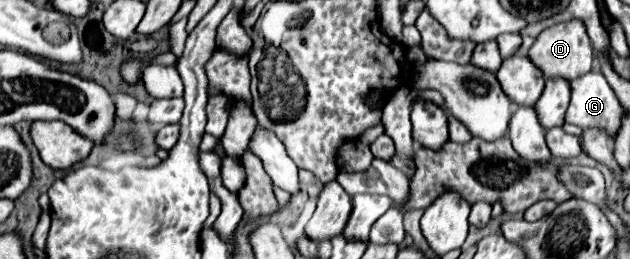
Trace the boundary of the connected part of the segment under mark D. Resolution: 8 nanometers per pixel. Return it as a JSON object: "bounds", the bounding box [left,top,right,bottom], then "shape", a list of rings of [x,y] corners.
{"bounds":[528,21,594,81],"shape":[[[566,21],[566,23],[556,23],[548,29],[544,29],[534,45],[528,51],[528,59],[540,67],[540,71],[550,79],[550,77],[562,77],[566,81],[576,79],[580,75],[586,75],[592,71],[592,61],[594,61],[594,51],[590,45],[590,39],[586,35],[586,29],[580,21]]]}

